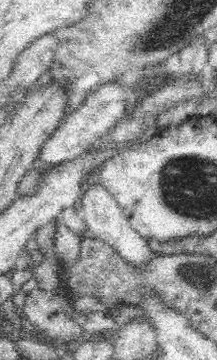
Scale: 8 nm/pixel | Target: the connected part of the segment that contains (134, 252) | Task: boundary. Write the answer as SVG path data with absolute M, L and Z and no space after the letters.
M96 180L88 181L81 198L81 216L88 230L109 244L121 257L134 266L147 266L155 252L131 226L114 196Z

